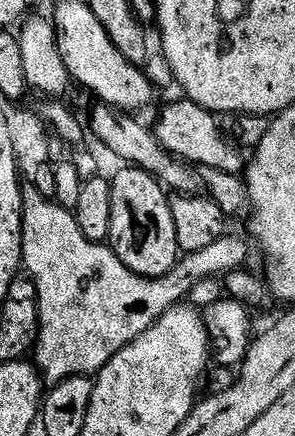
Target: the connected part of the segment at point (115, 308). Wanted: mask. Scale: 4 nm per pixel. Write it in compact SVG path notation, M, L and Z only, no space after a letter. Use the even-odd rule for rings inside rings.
M31 184L24 185L22 269L37 288L39 335L35 340L33 362L44 383L54 384L63 382L66 378L98 375L114 354L137 340L137 336L148 330L166 310L172 310L191 295L193 284L197 284L197 280L224 276L231 270L244 269L248 265L247 257L251 254L247 247L248 239L238 238L231 233L224 233L223 237L213 240L209 248L201 248L201 252L183 254L165 276L146 278L130 270L115 255L110 245L89 240L85 232L81 232L72 211L41 196Z

